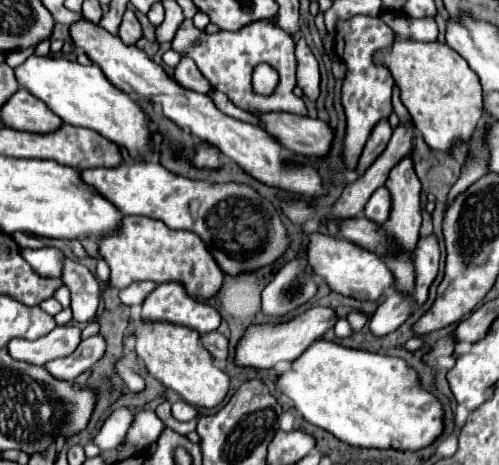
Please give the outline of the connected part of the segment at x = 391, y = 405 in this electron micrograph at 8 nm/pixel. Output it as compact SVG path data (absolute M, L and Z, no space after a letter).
M317 339L307 351L291 363L291 369L277 377L277 387L287 395L295 409L313 425L333 433L337 439L357 447L379 447L379 449L423 449L435 441L443 431L443 409L441 403L427 393L417 379L417 373L407 367L403 359L377 355L361 349L349 349L333 341Z

